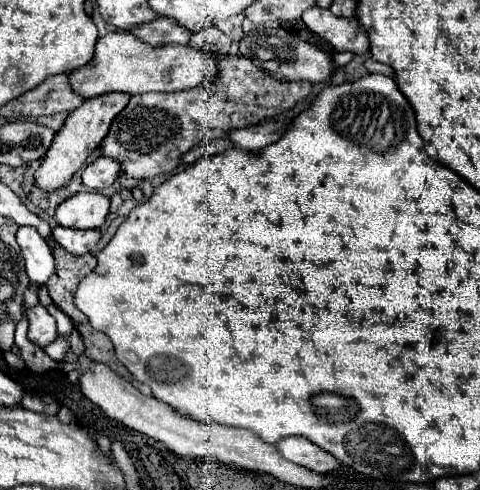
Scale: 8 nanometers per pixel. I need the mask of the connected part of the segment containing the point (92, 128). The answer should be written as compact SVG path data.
M107 93L103 97L93 97L83 101L83 105L79 109L75 109L63 129L55 135L51 149L47 151L41 167L35 171L35 185L43 191L55 191L59 187L69 185L71 177L83 167L85 159L101 145L101 141L105 139L109 125L113 121L113 117L125 109L125 105L129 103L129 95L125 93Z

